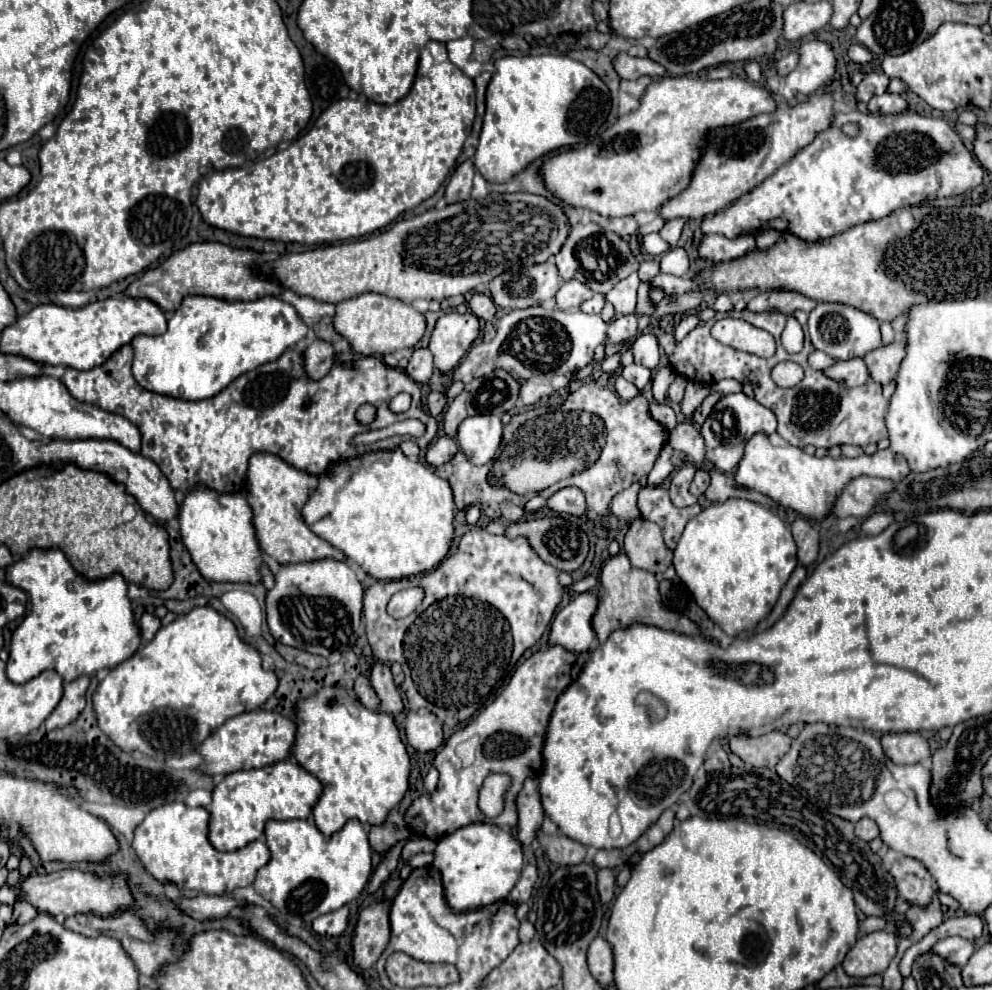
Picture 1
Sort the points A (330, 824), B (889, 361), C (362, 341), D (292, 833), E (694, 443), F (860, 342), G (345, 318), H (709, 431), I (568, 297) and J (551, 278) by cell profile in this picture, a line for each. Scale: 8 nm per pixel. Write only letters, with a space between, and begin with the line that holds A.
A
B
C G
D
E
F
H
I
J

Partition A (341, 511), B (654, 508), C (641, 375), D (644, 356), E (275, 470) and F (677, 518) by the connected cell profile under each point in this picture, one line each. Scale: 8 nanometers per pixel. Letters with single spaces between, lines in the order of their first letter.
A
B F
C
D
E

